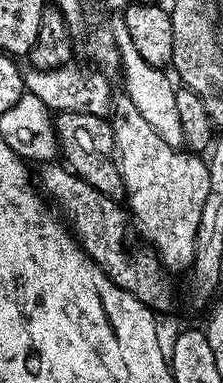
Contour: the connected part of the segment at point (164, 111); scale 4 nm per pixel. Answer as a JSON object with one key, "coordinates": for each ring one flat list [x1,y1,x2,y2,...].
{"coordinates":[[122,17,110,20,109,26,113,33,113,41,119,50,119,66,121,76,123,75,122,90,129,97,129,101,137,105,137,113,141,113,141,117,145,117,145,121,153,125,157,137,161,137,165,145,176,149,182,148,184,146,183,134,181,133,181,121,177,118,177,97,175,96,177,87,175,83,171,84,172,76,162,67,149,65,149,61,145,61,145,57,137,53,133,45,133,37,129,37,129,29,125,29,125,21]]}

